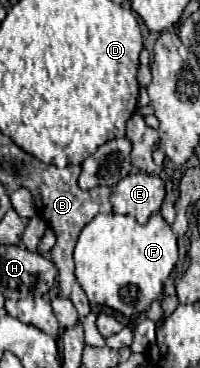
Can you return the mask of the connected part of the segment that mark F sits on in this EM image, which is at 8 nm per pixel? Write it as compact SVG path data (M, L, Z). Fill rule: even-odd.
M160 212L152 214L146 224L138 224L124 214L96 214L80 232L74 264L76 278L92 304L110 306L124 316L148 310L160 298L164 282L178 262L178 244L172 226Z

